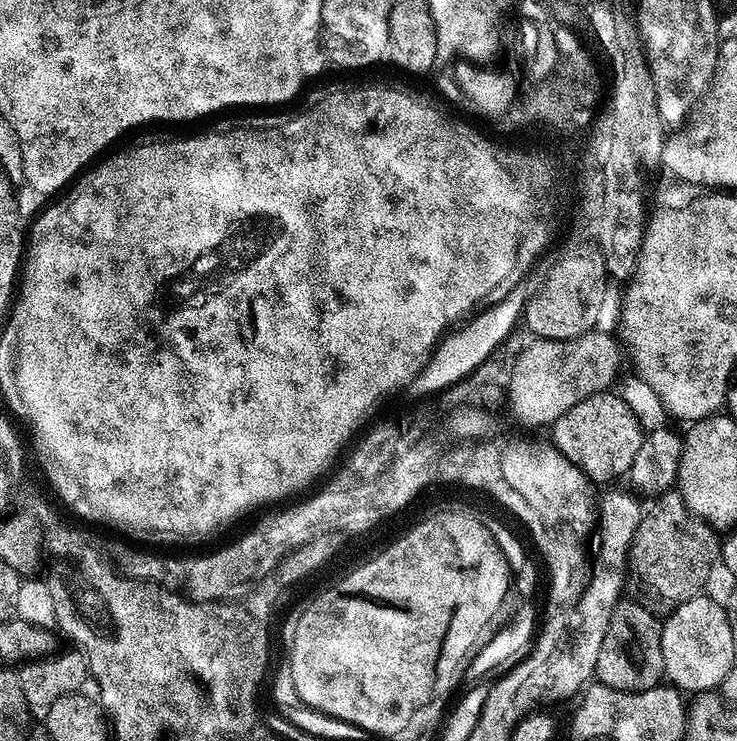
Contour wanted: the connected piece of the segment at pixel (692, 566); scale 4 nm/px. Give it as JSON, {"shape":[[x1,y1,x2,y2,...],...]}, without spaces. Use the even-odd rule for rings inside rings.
{"shape":[[669,490,655,497,641,515,628,551,626,592,658,618,672,612,682,602,701,595,712,572,712,559,718,556,718,536,702,520,696,519,679,491]]}

